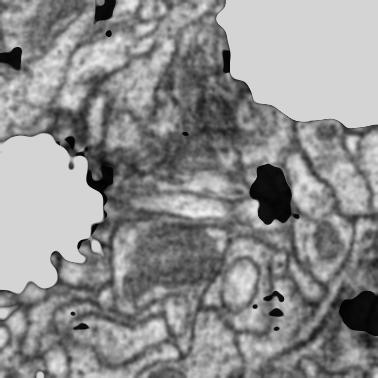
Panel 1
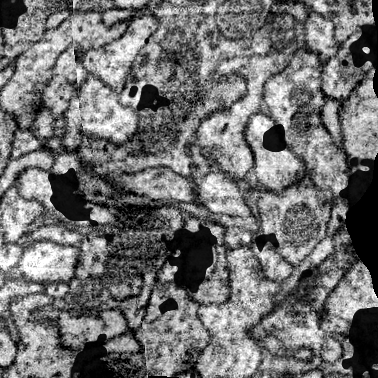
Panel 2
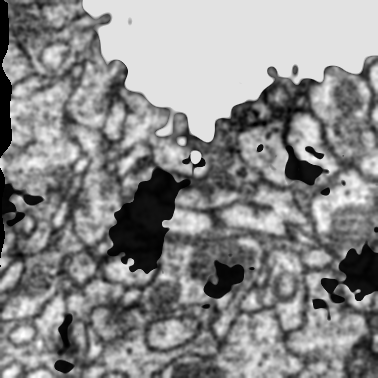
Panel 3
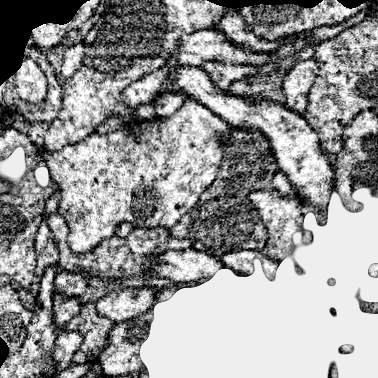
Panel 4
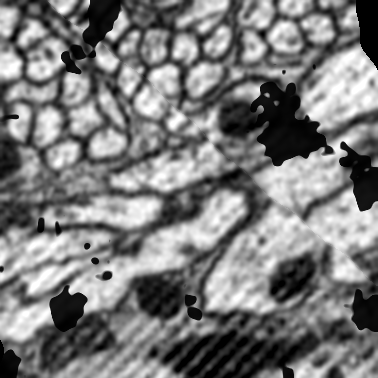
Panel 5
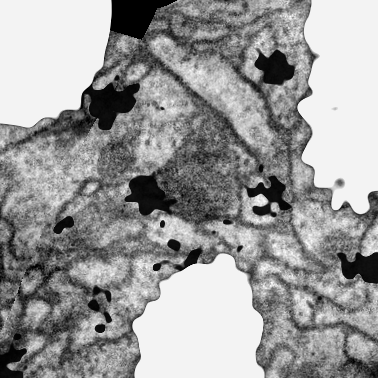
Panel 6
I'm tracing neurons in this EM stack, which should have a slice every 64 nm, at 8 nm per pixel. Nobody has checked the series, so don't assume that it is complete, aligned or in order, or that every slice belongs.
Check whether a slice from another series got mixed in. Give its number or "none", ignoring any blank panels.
5

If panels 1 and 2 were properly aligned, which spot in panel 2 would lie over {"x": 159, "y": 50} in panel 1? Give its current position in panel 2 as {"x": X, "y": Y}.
{"x": 133, "y": 35}

